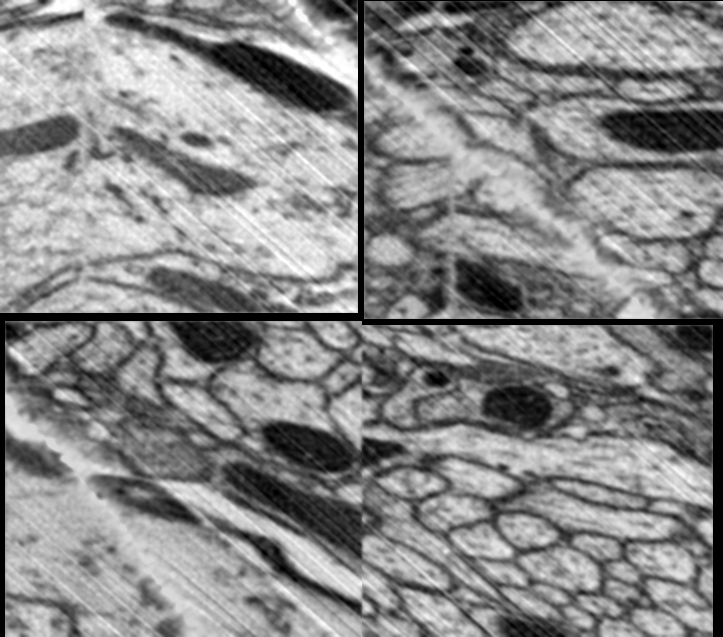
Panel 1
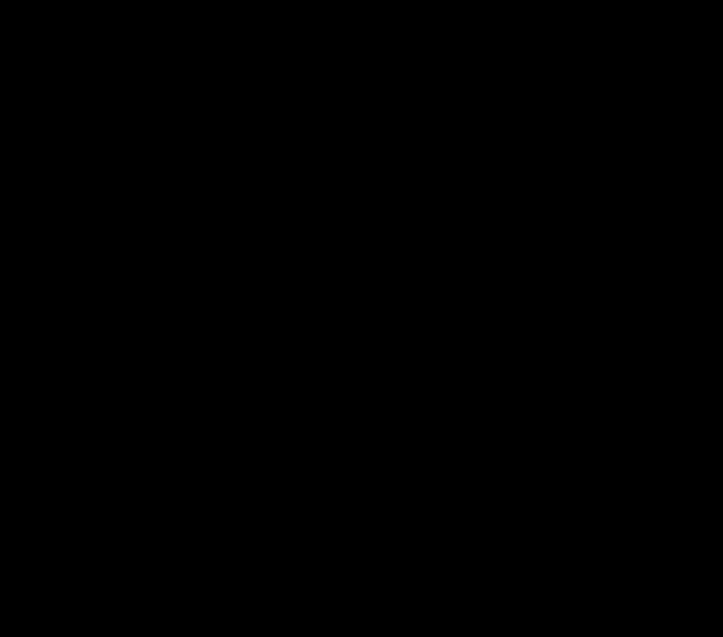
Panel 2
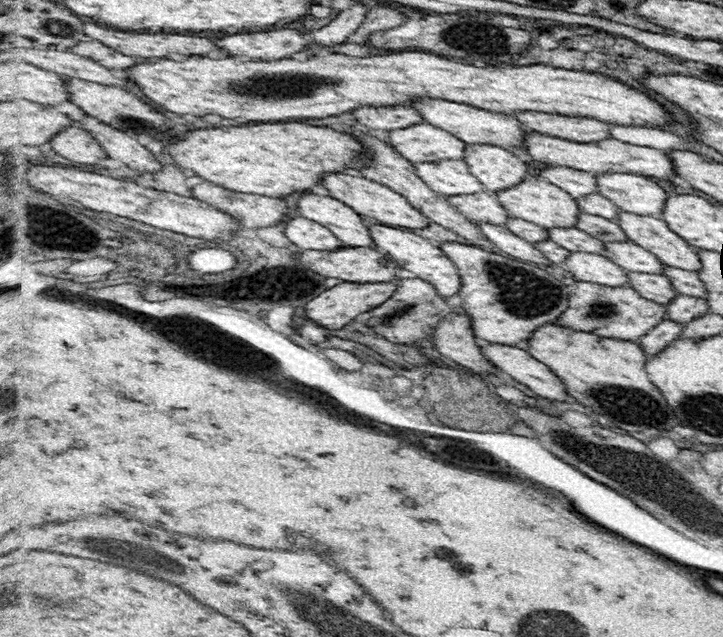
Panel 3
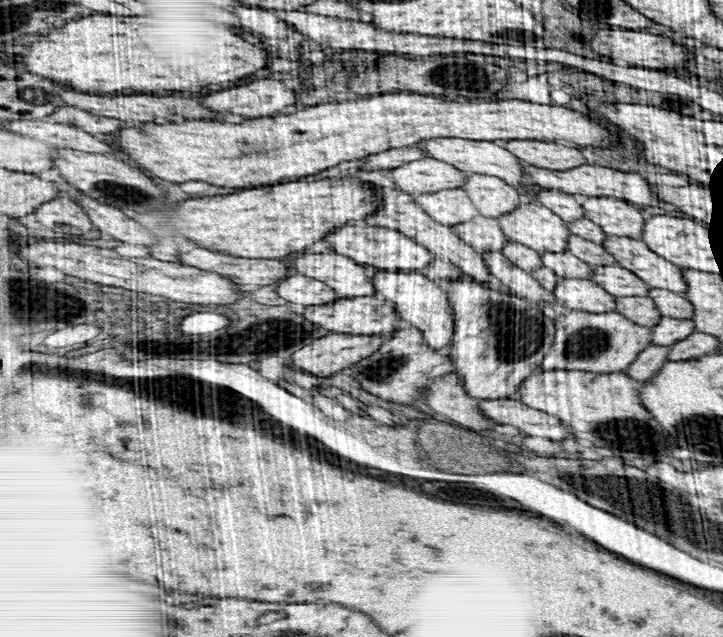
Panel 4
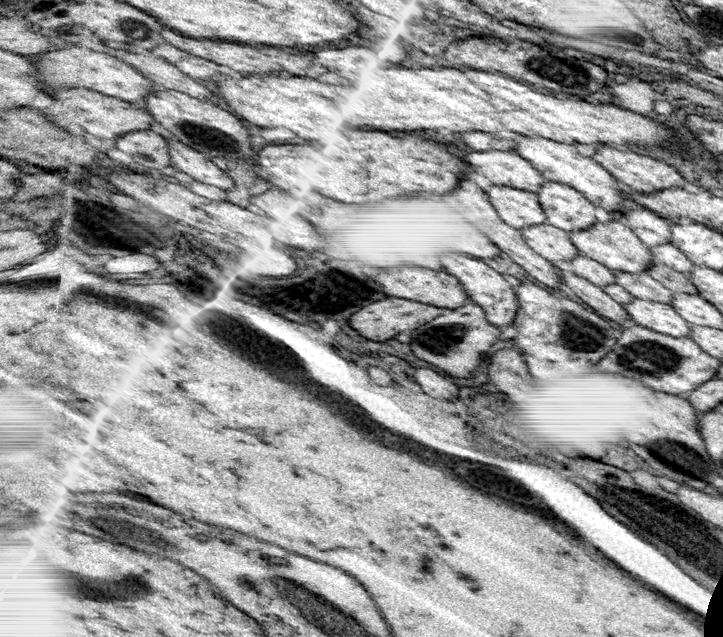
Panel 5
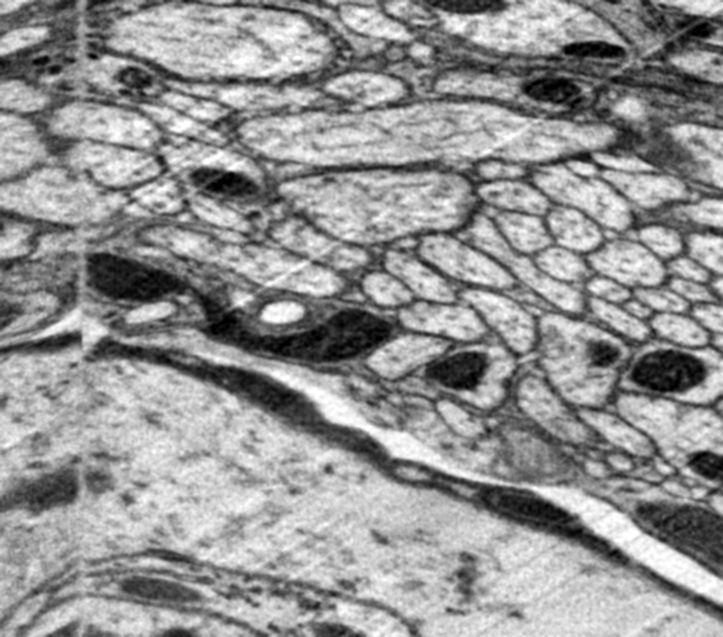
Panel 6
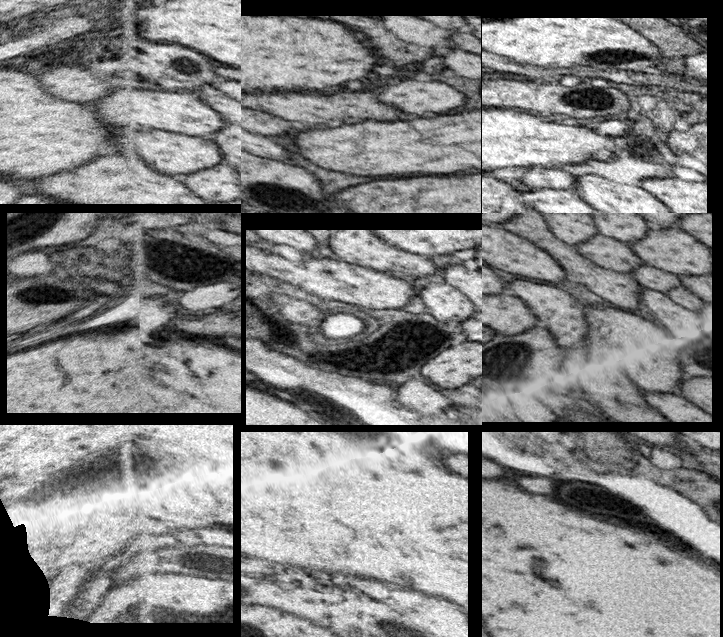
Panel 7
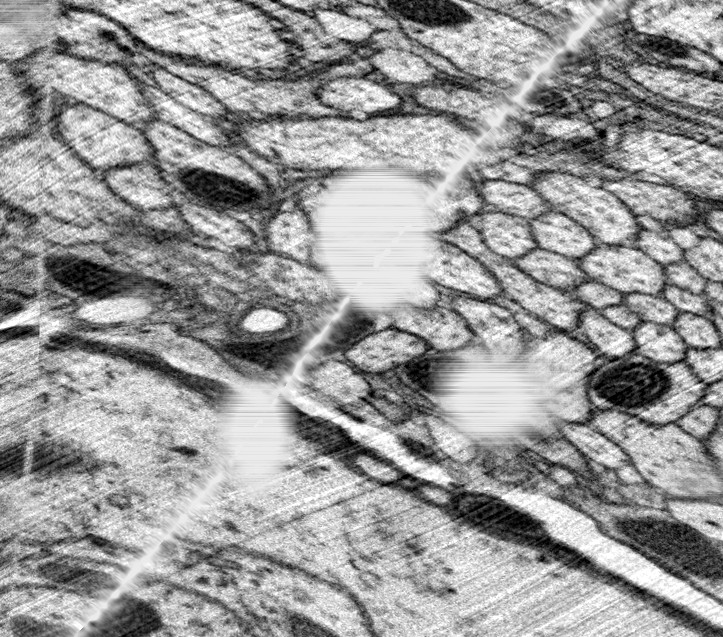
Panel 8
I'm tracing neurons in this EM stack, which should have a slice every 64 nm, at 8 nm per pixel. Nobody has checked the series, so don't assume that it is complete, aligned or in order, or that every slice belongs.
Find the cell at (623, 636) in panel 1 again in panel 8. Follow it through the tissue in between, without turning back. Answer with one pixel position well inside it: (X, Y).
(660, 344)

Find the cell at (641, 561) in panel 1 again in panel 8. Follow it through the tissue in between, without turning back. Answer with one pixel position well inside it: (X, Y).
(711, 257)

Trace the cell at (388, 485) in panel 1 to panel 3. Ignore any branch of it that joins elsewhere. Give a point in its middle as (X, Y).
(396, 117)

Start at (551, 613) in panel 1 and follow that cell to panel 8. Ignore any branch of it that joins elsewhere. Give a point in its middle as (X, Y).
(612, 342)

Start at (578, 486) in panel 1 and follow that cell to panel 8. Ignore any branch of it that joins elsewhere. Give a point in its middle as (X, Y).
(660, 201)

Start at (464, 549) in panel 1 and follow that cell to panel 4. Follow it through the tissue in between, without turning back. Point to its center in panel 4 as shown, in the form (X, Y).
(451, 207)

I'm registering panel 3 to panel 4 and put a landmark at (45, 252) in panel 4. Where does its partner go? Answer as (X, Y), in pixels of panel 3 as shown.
(65, 180)

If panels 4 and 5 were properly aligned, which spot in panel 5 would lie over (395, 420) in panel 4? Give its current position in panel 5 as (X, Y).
(444, 387)

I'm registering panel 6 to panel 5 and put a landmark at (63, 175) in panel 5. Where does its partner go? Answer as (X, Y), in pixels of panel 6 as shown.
(74, 230)

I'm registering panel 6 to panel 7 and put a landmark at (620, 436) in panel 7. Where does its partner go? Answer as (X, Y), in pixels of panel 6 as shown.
(553, 444)

